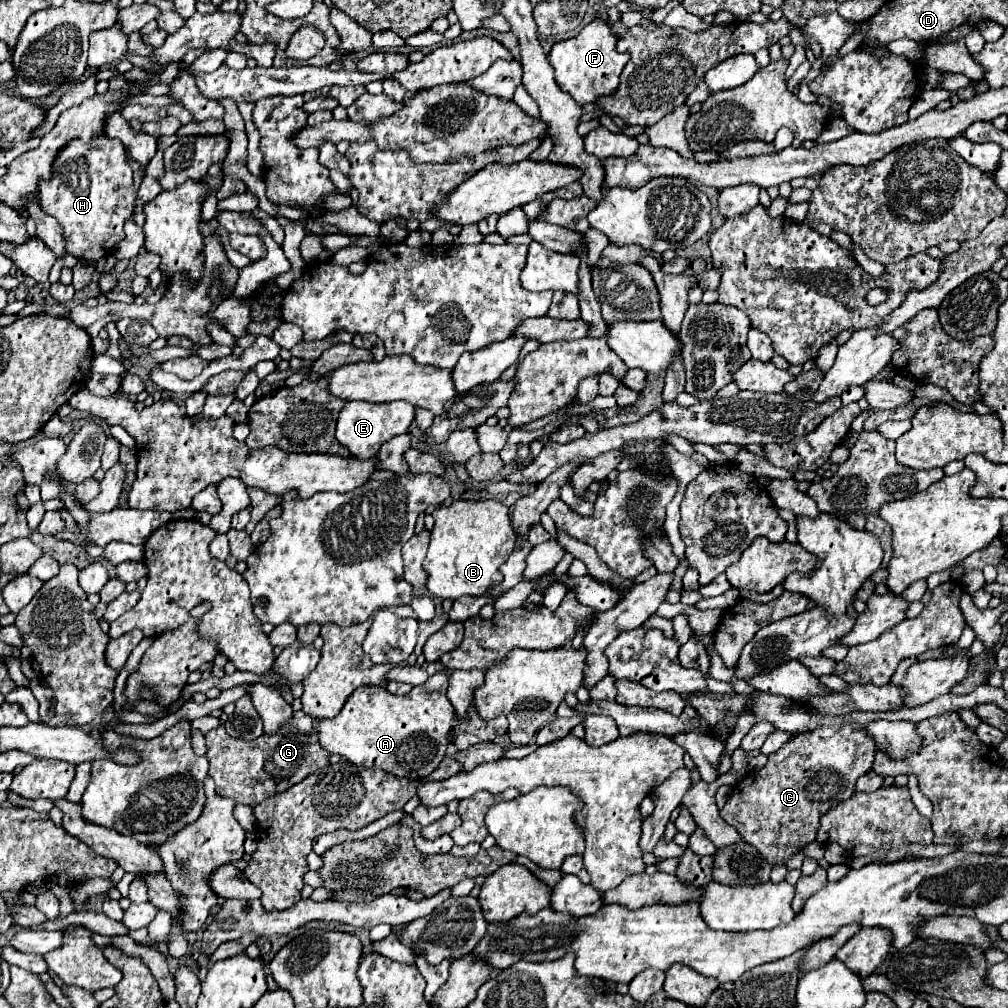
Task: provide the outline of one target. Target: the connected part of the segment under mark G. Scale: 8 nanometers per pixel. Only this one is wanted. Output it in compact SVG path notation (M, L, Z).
M294 712L288 724L278 732L270 736L262 734L260 738L250 742L232 740L232 736L228 736L222 726L210 730L204 738L208 748L206 758L210 762L208 774L214 778L218 794L246 806L256 806L264 798L292 788L312 772L324 768L330 758L330 754L318 744L314 720L304 712Z

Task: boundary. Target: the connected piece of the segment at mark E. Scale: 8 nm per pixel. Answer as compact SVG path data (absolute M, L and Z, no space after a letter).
M398 400L390 404L366 404L366 402L346 402L346 406L338 414L338 426L336 426L336 440L350 450L354 458L368 460L374 458L376 452L384 442L390 438L408 432L412 420L414 420L412 404Z

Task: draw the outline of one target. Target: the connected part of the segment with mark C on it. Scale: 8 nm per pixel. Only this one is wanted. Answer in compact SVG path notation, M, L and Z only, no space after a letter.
M832 724L798 734L778 752L770 754L764 768L746 774L746 778L738 782L720 810L720 816L734 826L770 866L782 864L816 838L820 816L836 806L832 802L848 800L854 794L856 780L872 770L874 754L874 738L858 724Z

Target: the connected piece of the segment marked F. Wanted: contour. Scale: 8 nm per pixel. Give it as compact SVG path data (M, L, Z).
M604 20L590 22L578 36L570 40L556 42L548 60L554 68L556 82L560 90L568 92L580 106L596 104L602 96L612 96L620 86L620 72L628 64L628 54L616 50L616 36L610 32L610 26Z

